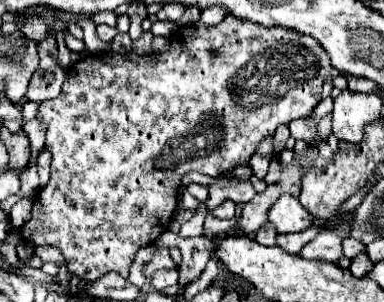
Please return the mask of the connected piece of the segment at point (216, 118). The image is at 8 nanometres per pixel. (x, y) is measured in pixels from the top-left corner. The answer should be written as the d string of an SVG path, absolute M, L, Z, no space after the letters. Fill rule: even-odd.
M225 16L225 20L219 26L207 28L205 24L197 22L197 24L189 24L189 26L179 28L171 36L169 50L163 54L139 56L135 52L125 52L125 54L101 52L101 54L87 56L87 60L79 60L79 62L71 64L67 68L67 78L63 82L61 94L51 102L39 104L39 108L37 108L37 120L41 120L45 124L47 150L53 156L51 180L35 196L31 208L31 220L23 226L23 230L19 230L19 234L24 241L33 244L33 246L49 244L49 246L59 248L61 254L65 256L67 268L83 280L97 280L107 272L117 272L123 278L127 278L137 250L153 244L157 240L157 236L161 236L169 228L171 218L175 216L175 210L177 210L177 192L179 192L183 174L197 170L201 174L217 176L223 170L227 170L229 164L235 166L239 162L249 160L251 154L255 152L255 146L267 134L273 134L277 126L289 124L295 118L307 116L317 106L317 102L321 100L319 94L321 94L323 80L329 76L329 72L331 72L331 64L329 64L327 52L323 48L319 48L319 42L315 42L313 38L307 38L305 34L295 34L295 30L265 28L265 26L259 26L253 22L241 22L239 18L231 18L231 16Z

